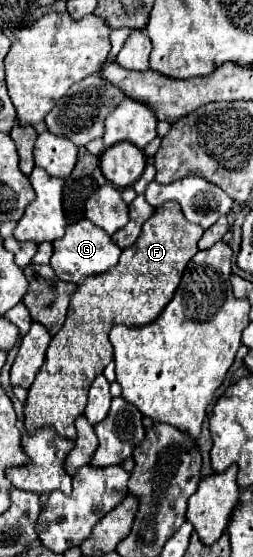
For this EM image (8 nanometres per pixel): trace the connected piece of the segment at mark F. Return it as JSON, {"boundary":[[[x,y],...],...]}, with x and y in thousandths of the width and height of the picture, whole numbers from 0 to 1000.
{"boundary":[[[660,363],[565,402],[542,434],[486,449],[447,485],[336,499],[289,528],[265,575],[233,600],[202,607],[186,643],[107,704],[99,772],[115,779],[138,779],[154,768],[209,768],[249,786],[304,786],[289,758],[344,729],[344,700],[447,643],[431,614],[447,582],[565,585],[621,575],[676,542],[739,470],[779,452],[794,424],[802,413],[731,395],[700,363]]]}

